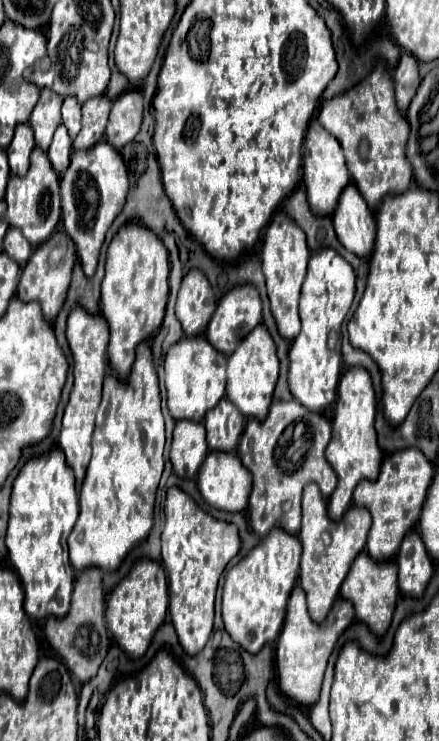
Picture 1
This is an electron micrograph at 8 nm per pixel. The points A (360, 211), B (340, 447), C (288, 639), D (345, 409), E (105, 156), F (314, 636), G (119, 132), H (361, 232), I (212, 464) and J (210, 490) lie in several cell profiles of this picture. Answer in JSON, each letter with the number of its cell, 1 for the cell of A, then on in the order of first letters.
{"A":1,"B":2,"C":3,"D":2,"E":4,"F":3,"G":5,"H":1,"I":6,"J":6}

